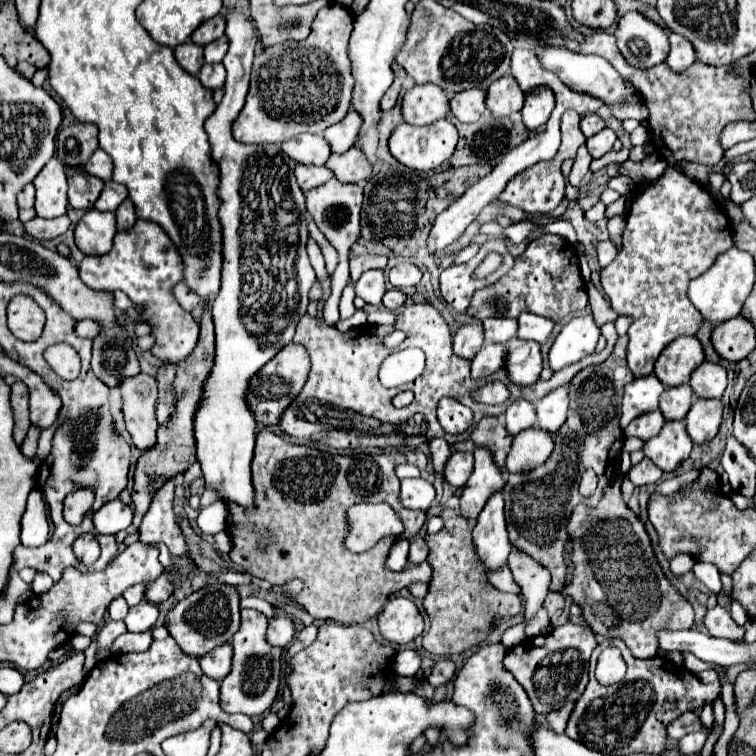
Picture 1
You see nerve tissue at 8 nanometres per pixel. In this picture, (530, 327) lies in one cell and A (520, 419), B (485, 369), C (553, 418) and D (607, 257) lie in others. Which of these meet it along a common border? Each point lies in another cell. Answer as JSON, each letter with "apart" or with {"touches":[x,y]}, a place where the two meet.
{"A":"apart","B":"apart","C":"apart","D":"apart"}

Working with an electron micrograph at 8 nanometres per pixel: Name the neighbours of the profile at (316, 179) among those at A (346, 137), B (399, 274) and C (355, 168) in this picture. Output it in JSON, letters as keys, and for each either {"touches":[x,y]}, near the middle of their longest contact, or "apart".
{"A":"apart","B":"apart","C":{"touches":[330,169]}}

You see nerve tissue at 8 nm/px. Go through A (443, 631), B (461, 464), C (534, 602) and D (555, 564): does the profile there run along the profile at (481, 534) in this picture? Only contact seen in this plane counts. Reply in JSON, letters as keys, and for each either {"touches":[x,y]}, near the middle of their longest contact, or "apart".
{"A":{"touches":[475,547]},"B":"apart","C":{"touches":[508,555]},"D":{"touches":[505,519]}}

